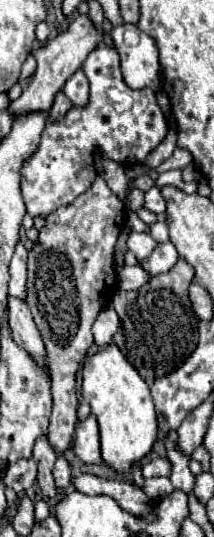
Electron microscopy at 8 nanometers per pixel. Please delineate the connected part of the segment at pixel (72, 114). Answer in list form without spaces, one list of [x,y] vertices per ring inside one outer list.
[[[97,46],[83,62],[83,72],[91,86],[89,104],[85,108],[71,108],[61,122],[49,120],[37,152],[21,170],[21,192],[31,216],[47,218],[55,208],[71,204],[77,194],[85,192],[97,176],[97,150],[123,166],[135,166],[167,134],[167,122],[155,102],[155,92],[151,88],[133,90],[125,84],[115,48]]]

